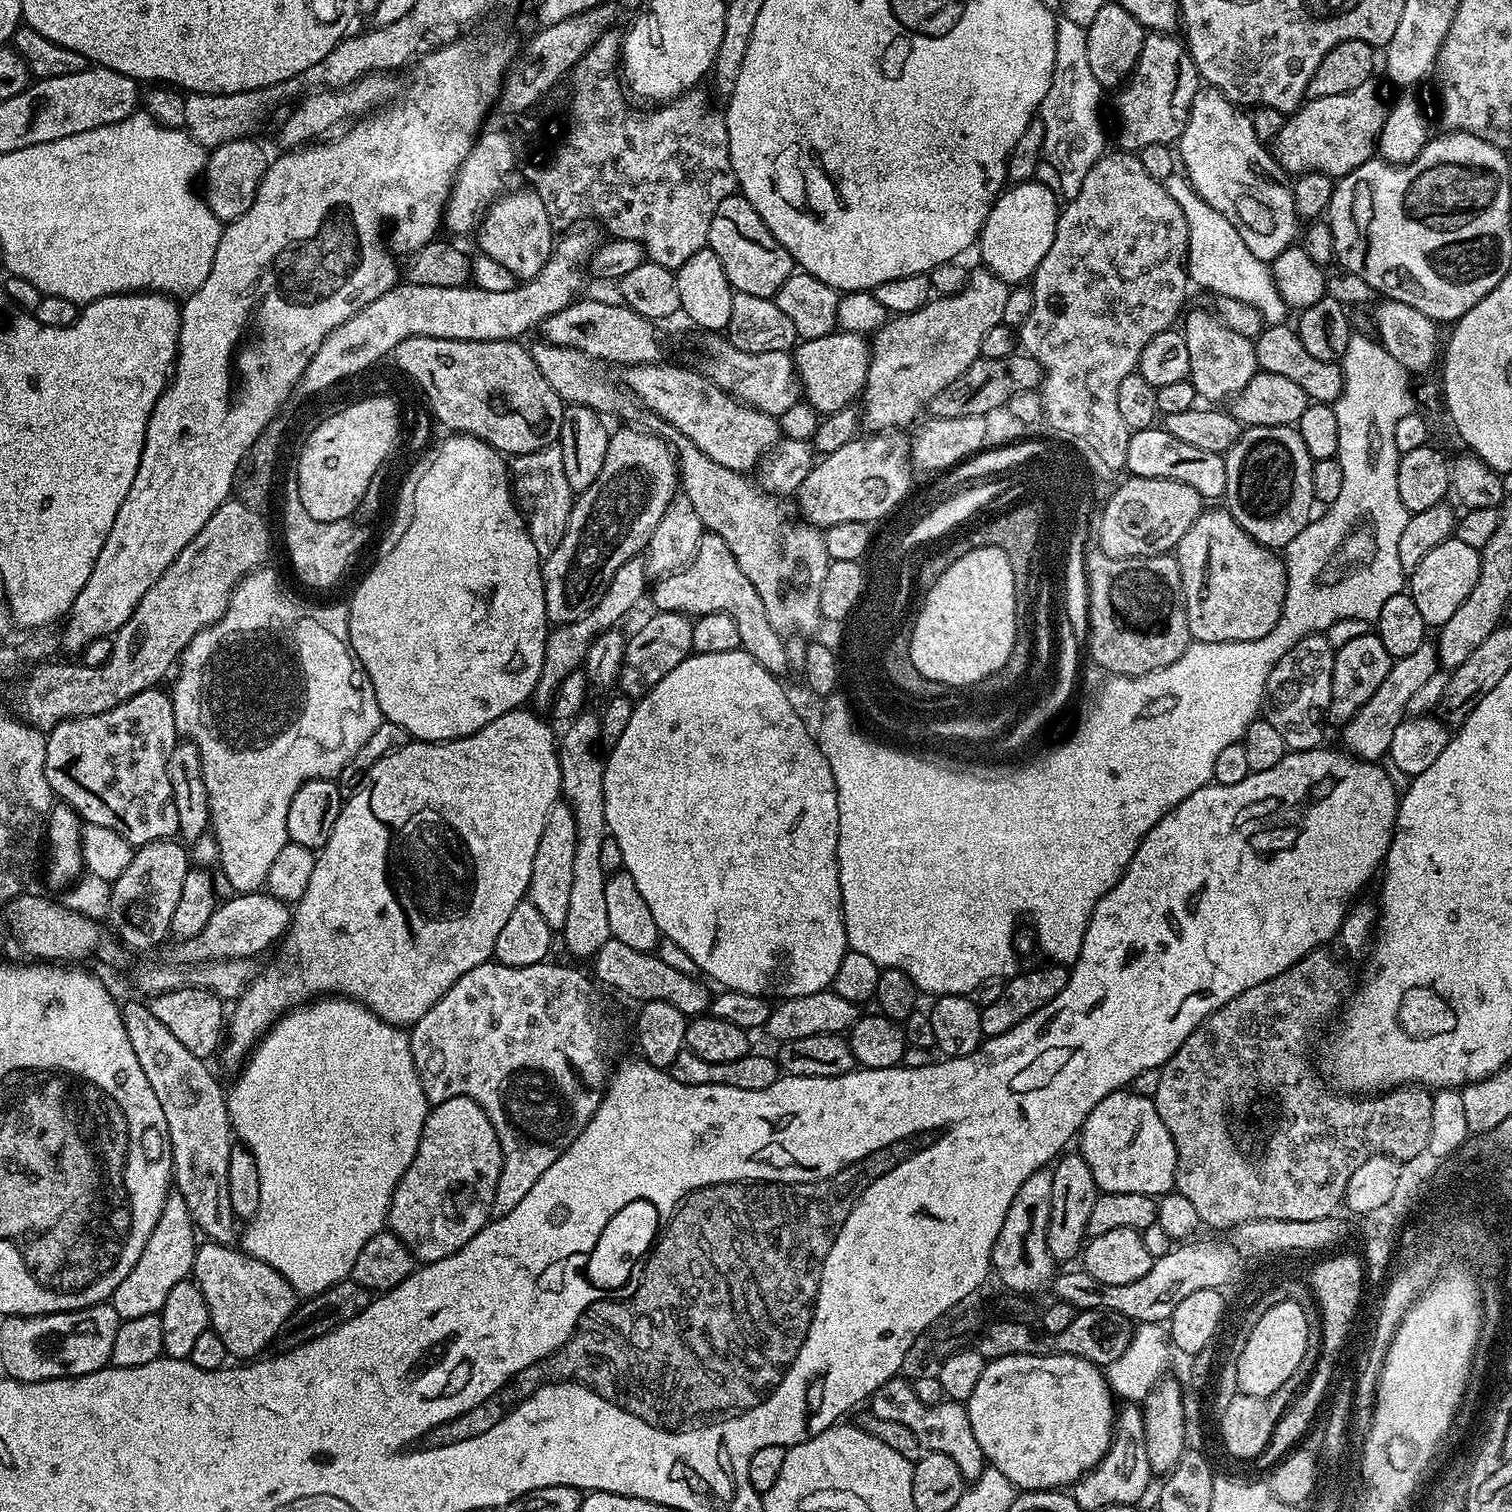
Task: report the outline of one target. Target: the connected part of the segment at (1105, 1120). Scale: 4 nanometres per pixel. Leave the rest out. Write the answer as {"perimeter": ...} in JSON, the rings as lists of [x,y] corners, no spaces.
{"perimeter":[[[1132,1091],[1106,1094],[1090,1110],[1078,1133],[1078,1151],[1086,1166],[1090,1166],[1090,1174],[1094,1174],[1101,1193],[1146,1194],[1159,1198],[1175,1189],[1178,1150],[1174,1138],[1170,1138],[1170,1130],[1166,1130],[1166,1122],[1158,1118],[1155,1099]]]}

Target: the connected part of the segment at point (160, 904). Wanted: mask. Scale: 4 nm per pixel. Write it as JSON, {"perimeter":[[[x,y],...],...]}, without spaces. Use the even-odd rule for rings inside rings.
{"perimeter":[[[173,838],[171,840],[155,840],[149,844],[141,844],[132,853],[132,861],[130,866],[126,866],[126,870],[122,870],[122,874],[118,879],[111,881],[112,893],[110,894],[110,908],[107,915],[109,921],[112,920],[112,924],[116,929],[114,929],[115,935],[118,937],[121,944],[124,945],[125,949],[133,950],[132,948],[137,948],[138,951],[144,952],[147,948],[152,948],[155,944],[160,943],[165,937],[169,937],[169,924],[171,918],[174,916],[174,910],[177,909],[178,898],[181,897],[182,884],[186,879],[186,874],[190,869],[190,852],[187,847],[179,839]]]}

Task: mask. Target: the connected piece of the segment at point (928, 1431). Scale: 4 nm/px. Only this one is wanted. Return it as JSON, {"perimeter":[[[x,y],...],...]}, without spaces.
{"perimeter":[[[893,1378],[882,1382],[878,1390],[871,1396],[871,1415],[886,1418],[886,1422],[902,1422],[918,1438],[921,1449],[947,1454],[962,1470],[965,1481],[971,1482],[979,1478],[986,1467],[982,1454],[982,1446],[978,1446],[978,1438],[974,1438],[974,1429],[970,1427],[968,1409],[963,1403],[945,1398],[941,1404],[926,1406],[926,1402],[918,1402],[911,1383],[906,1379]]]}

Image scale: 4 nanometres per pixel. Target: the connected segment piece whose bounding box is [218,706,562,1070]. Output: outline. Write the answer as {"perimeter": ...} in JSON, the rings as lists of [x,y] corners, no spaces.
{"perimeter":[[[521,706],[521,707],[519,707],[519,708],[515,708],[515,709],[514,709],[514,710],[510,710],[510,711],[509,711],[509,712],[507,712],[507,713],[506,713],[506,714],[502,714],[502,718],[494,718],[494,722],[490,722],[490,723],[489,723],[489,724],[487,724],[487,725],[486,725],[486,726],[482,726],[482,730],[478,730],[478,731],[477,731],[477,732],[475,732],[475,733],[474,733],[474,734],[470,734],[470,735],[469,735],[469,736],[463,736],[463,737],[462,737],[462,738],[458,738],[458,739],[457,739],[457,740],[437,740],[437,741],[435,741],[435,742],[433,742],[433,741],[430,741],[430,740],[412,740],[412,741],[411,741],[411,742],[410,742],[410,743],[408,743],[408,744],[407,744],[407,745],[406,745],[406,746],[402,746],[402,750],[394,750],[394,754],[386,754],[386,758],[382,758],[382,762],[378,762],[378,763],[377,763],[377,764],[376,764],[376,765],[375,765],[375,766],[374,766],[374,767],[372,767],[372,768],[371,768],[371,769],[370,769],[370,771],[369,771],[369,772],[368,772],[368,778],[367,778],[367,780],[365,780],[365,781],[364,781],[364,784],[363,784],[363,786],[361,786],[361,788],[360,788],[360,789],[358,789],[358,790],[357,790],[357,791],[356,791],[356,792],[355,792],[355,793],[354,793],[354,794],[353,794],[353,795],[352,795],[352,796],[350,796],[350,797],[347,797],[347,799],[345,799],[345,800],[344,800],[344,801],[343,801],[343,803],[341,803],[341,805],[340,805],[340,813],[339,813],[339,814],[338,814],[338,822],[334,822],[334,830],[333,830],[333,831],[332,831],[332,833],[331,833],[331,834],[330,834],[330,838],[329,838],[329,839],[328,839],[328,840],[327,840],[327,842],[325,842],[325,843],[324,843],[324,846],[323,846],[323,848],[321,848],[321,849],[319,849],[319,851],[317,851],[317,852],[316,852],[316,861],[315,861],[315,862],[314,862],[314,870],[313,870],[313,871],[312,871],[312,872],[311,872],[311,873],[310,873],[310,882],[309,882],[309,883],[308,883],[308,884],[307,884],[307,885],[306,885],[306,894],[302,894],[302,898],[301,898],[301,899],[300,899],[300,900],[298,900],[298,901],[295,901],[295,904],[294,904],[294,907],[293,907],[293,908],[292,908],[292,921],[291,921],[291,922],[290,922],[290,926],[289,926],[289,927],[288,927],[288,931],[287,931],[287,932],[285,932],[285,933],[284,933],[284,935],[283,935],[283,937],[282,937],[282,939],[281,939],[281,940],[280,940],[280,941],[279,941],[279,944],[278,944],[278,949],[279,949],[279,948],[280,948],[280,953],[278,953],[278,954],[277,954],[277,956],[276,956],[276,960],[277,960],[277,964],[268,964],[268,965],[266,965],[266,966],[265,966],[265,968],[263,968],[263,967],[261,967],[261,968],[260,968],[260,969],[259,969],[259,971],[257,971],[257,973],[256,973],[256,975],[255,975],[255,976],[253,976],[253,977],[252,977],[252,981],[250,981],[250,983],[249,983],[249,984],[248,984],[248,987],[247,987],[247,988],[245,988],[245,989],[244,989],[244,992],[243,992],[243,994],[242,994],[242,995],[241,995],[241,996],[237,996],[237,997],[236,997],[236,999],[235,999],[235,1001],[234,1001],[234,1003],[233,1003],[233,1004],[232,1004],[232,1005],[231,1005],[231,1008],[230,1008],[230,1015],[229,1015],[229,1016],[228,1016],[228,1017],[227,1017],[227,1020],[226,1020],[226,1035],[225,1035],[225,1036],[224,1036],[224,1037],[223,1037],[223,1040],[222,1040],[222,1047],[221,1047],[221,1048],[220,1048],[220,1049],[219,1049],[219,1052],[218,1052],[218,1056],[219,1056],[219,1059],[221,1059],[221,1058],[222,1058],[222,1059],[224,1059],[224,1064],[225,1064],[225,1066],[226,1066],[226,1067],[228,1067],[228,1068],[233,1068],[233,1070],[236,1070],[236,1069],[239,1069],[239,1068],[240,1068],[240,1067],[241,1067],[241,1065],[243,1065],[243,1064],[244,1064],[244,1063],[245,1063],[245,1061],[247,1061],[247,1059],[248,1059],[248,1057],[249,1057],[249,1055],[250,1055],[250,1053],[251,1053],[251,1051],[252,1051],[252,1049],[253,1049],[253,1048],[255,1048],[255,1047],[256,1047],[256,1045],[257,1045],[257,1044],[259,1044],[259,1043],[260,1043],[260,1037],[262,1037],[262,1036],[265,1036],[265,1035],[266,1035],[266,1033],[268,1033],[268,1031],[270,1031],[270,1029],[272,1029],[272,1025],[273,1025],[273,1024],[275,1024],[275,1023],[276,1023],[276,1021],[277,1021],[277,1020],[279,1020],[279,1019],[280,1019],[280,1017],[281,1017],[281,1016],[283,1016],[283,1015],[284,1015],[284,1013],[286,1013],[286,1012],[290,1012],[290,1011],[292,1011],[292,1009],[294,1009],[294,1008],[299,1008],[299,1007],[300,1007],[300,1005],[302,1005],[302,1004],[306,1004],[306,1003],[309,1003],[309,1002],[311,1002],[311,1001],[313,1001],[313,1000],[315,1000],[315,999],[317,999],[317,998],[323,998],[323,997],[326,997],[326,996],[330,996],[330,995],[333,995],[333,996],[347,996],[347,997],[348,997],[348,999],[350,999],[350,1000],[359,1000],[359,1001],[360,1001],[360,1003],[362,1003],[362,1004],[365,1004],[365,1006],[366,1006],[366,1007],[367,1007],[367,1008],[368,1008],[368,1009],[369,1009],[369,1010],[370,1010],[370,1011],[372,1011],[372,1012],[373,1012],[373,1014],[375,1014],[375,1015],[376,1015],[376,1016],[377,1016],[377,1017],[378,1017],[378,1018],[379,1018],[379,1020],[385,1020],[385,1021],[386,1021],[386,1022],[390,1022],[390,1023],[391,1023],[391,1024],[394,1024],[394,1025],[397,1025],[397,1026],[411,1026],[411,1025],[414,1025],[414,1024],[416,1024],[416,1023],[417,1023],[417,1022],[418,1022],[418,1018],[422,1018],[422,1014],[426,1014],[426,1010],[430,1010],[430,1006],[434,1006],[434,1002],[438,1002],[438,998],[442,998],[442,994],[446,994],[446,990],[450,990],[450,986],[454,986],[454,982],[458,982],[458,978],[462,978],[462,974],[467,974],[467,972],[469,972],[469,970],[474,970],[474,966],[482,966],[482,965],[483,965],[483,964],[487,964],[487,963],[489,963],[489,961],[491,961],[491,960],[492,960],[492,959],[493,959],[493,954],[492,954],[492,951],[493,951],[493,950],[494,950],[494,942],[498,942],[498,934],[499,934],[499,932],[500,932],[500,931],[502,931],[502,926],[506,926],[506,922],[507,922],[507,920],[508,920],[508,919],[509,919],[509,918],[510,918],[510,914],[511,914],[511,913],[512,913],[512,911],[514,911],[514,906],[518,906],[518,905],[519,905],[519,904],[520,904],[520,902],[521,902],[521,900],[523,900],[523,899],[525,899],[525,897],[527,897],[527,895],[528,895],[528,887],[529,887],[529,886],[530,886],[530,874],[531,874],[531,873],[532,873],[532,871],[533,871],[533,870],[534,870],[534,854],[538,854],[538,842],[542,842],[542,830],[546,830],[546,818],[547,818],[547,817],[548,817],[548,815],[549,815],[549,814],[550,814],[550,810],[551,810],[551,809],[552,809],[552,808],[553,808],[553,806],[554,806],[554,805],[556,805],[556,804],[557,804],[557,803],[558,803],[558,801],[559,801],[559,800],[560,800],[560,799],[561,799],[561,796],[562,796],[562,793],[561,793],[561,790],[560,790],[560,757],[559,757],[559,755],[558,755],[558,736],[557,736],[557,733],[556,733],[556,736],[555,736],[555,734],[554,734],[554,733],[552,733],[552,728],[551,728],[551,726],[550,726],[550,725],[548,725],[548,724],[547,724],[547,722],[546,722],[546,721],[544,721],[544,720],[543,720],[543,718],[542,718],[542,717],[540,717],[540,716],[535,716],[535,714],[534,714],[534,713],[532,713],[532,712],[527,712],[527,711],[528,711],[528,710],[529,710],[529,709],[528,709],[528,708],[527,708],[527,707],[524,707],[524,706]]]}

